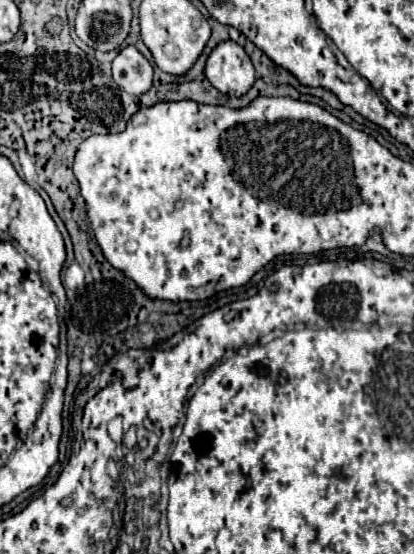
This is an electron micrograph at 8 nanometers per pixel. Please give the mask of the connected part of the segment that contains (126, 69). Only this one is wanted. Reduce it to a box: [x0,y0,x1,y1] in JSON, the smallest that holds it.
[113,46,153,96]

